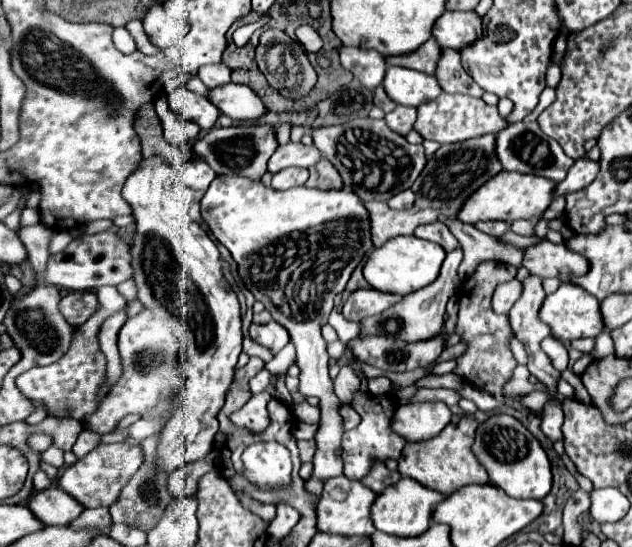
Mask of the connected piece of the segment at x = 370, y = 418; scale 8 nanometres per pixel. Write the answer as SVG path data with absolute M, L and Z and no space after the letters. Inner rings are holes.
M357 391L355 393L355 403L353 409L361 415L361 423L345 431L343 437L343 461L345 461L345 477L353 481L361 481L369 471L375 461L387 461L387 459L399 459L403 441L397 437L397 433L389 433L389 417L393 415L395 401L391 395L371 395L367 391Z

